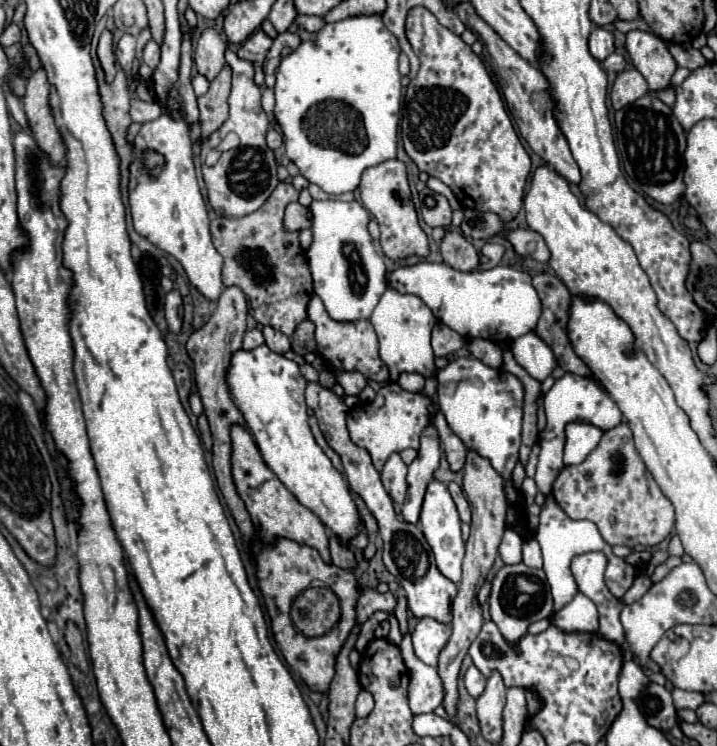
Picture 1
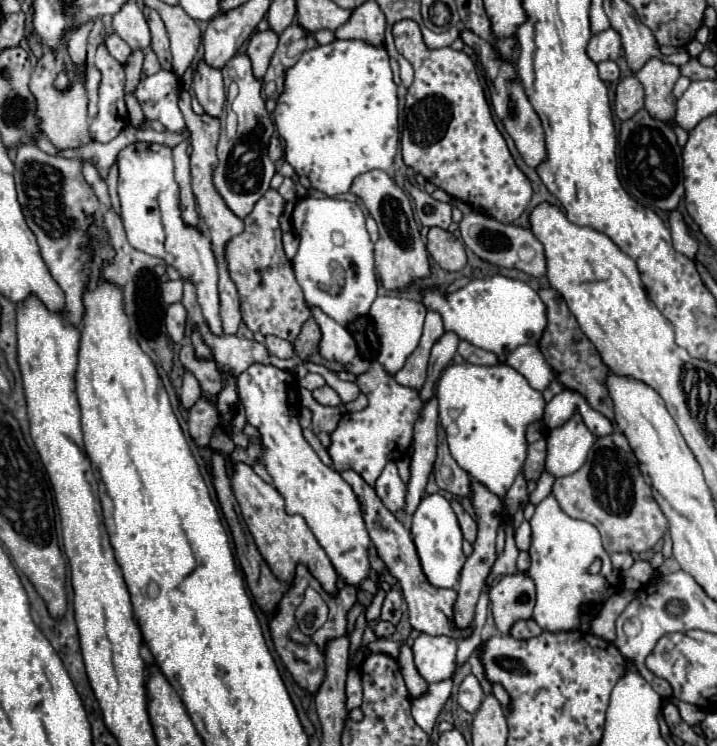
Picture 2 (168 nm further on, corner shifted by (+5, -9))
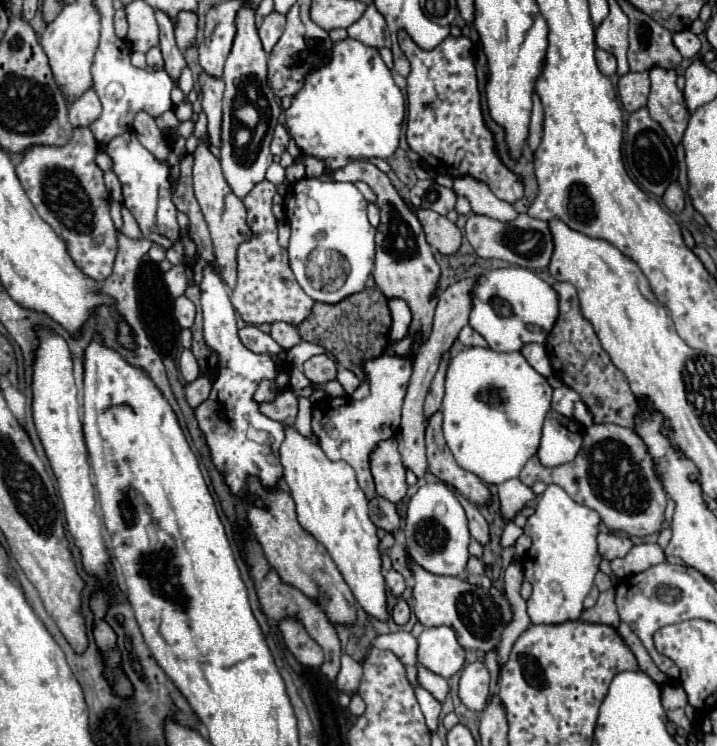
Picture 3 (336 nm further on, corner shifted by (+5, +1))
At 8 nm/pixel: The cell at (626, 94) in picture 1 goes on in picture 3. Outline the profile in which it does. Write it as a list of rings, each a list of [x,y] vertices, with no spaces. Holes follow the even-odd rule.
[[[629,72],[619,78],[617,94],[623,109],[633,113],[647,104],[649,96],[649,74],[647,72]]]

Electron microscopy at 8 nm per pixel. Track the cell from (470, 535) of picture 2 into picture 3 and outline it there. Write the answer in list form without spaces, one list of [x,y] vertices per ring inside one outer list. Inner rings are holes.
[[[459,496],[459,502],[461,502],[463,510],[467,512],[467,518],[469,518],[469,532],[471,532],[471,536],[473,536],[479,544],[485,546],[485,544],[489,542],[489,524],[487,524],[487,520],[481,516],[479,508],[477,508],[473,502],[469,502],[465,496]]]

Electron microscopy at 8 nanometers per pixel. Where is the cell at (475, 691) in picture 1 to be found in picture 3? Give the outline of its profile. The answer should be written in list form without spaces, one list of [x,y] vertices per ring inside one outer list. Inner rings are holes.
[[[477,660],[463,670],[459,680],[459,698],[473,712],[485,710],[489,698],[489,670],[483,662]]]

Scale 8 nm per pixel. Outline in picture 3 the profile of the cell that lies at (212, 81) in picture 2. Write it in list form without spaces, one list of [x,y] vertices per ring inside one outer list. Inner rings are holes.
[[[209,74],[199,76],[201,84],[201,98],[203,98],[203,112],[207,114],[207,130],[209,130],[209,142],[213,146],[221,146],[221,98],[223,98],[223,80],[217,80]]]

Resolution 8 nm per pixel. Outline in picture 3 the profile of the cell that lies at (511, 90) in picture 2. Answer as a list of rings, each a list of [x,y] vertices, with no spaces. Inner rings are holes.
[[[533,94],[533,114],[531,114],[531,130],[529,130],[529,148],[537,150],[543,134],[543,106],[537,94]]]

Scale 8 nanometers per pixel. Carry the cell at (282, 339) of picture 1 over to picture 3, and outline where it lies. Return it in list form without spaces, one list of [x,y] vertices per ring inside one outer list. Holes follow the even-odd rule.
[[[273,322],[271,324],[271,338],[285,350],[293,348],[295,344],[301,342],[301,336],[293,324],[287,322]]]

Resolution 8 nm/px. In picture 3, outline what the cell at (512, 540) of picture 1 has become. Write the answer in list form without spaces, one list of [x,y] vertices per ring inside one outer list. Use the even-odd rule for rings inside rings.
[[[509,480],[499,484],[499,500],[501,500],[501,514],[505,520],[513,520],[517,512],[523,510],[525,504],[529,504],[535,498],[533,490],[525,486],[523,482]]]

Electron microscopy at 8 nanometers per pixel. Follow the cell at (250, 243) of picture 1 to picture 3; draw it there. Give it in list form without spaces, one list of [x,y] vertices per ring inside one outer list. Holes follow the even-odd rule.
[[[263,180],[243,198],[247,208],[247,224],[253,236],[247,242],[243,242],[237,252],[239,278],[231,294],[231,304],[241,314],[245,324],[259,326],[263,322],[273,324],[281,320],[299,326],[311,314],[315,300],[303,292],[303,288],[299,286],[289,268],[287,250],[277,244],[277,220],[271,212],[271,198],[275,196],[275,192],[277,188],[269,180]]]

